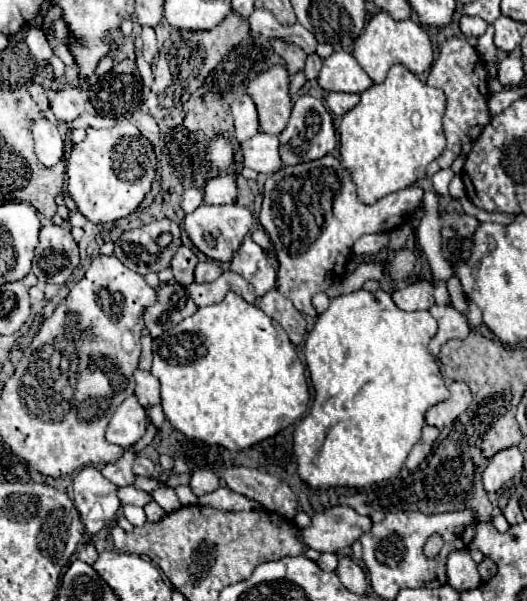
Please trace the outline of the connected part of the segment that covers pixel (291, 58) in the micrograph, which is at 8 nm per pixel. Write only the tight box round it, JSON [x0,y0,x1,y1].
[270,38,308,76]

